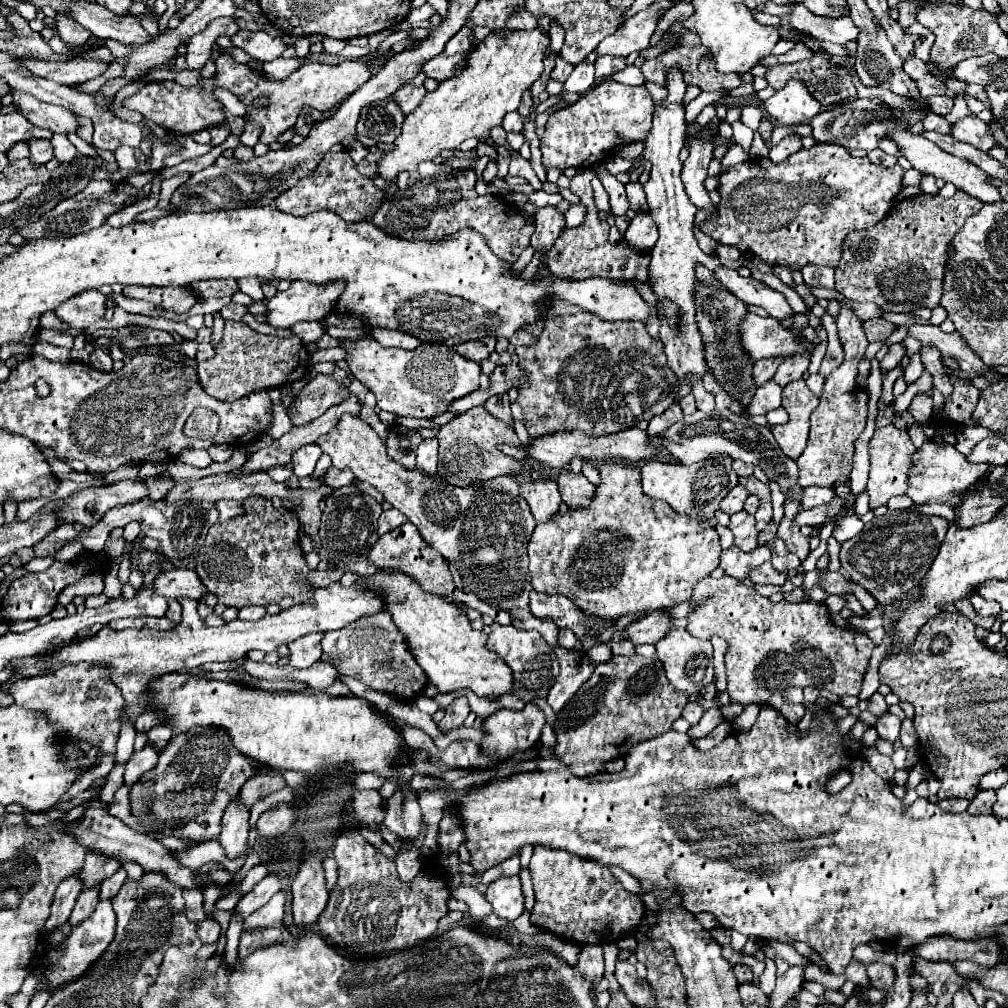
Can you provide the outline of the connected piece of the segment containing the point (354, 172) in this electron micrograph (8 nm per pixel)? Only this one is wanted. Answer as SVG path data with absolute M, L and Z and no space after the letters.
M336 144L323 156L311 176L305 176L299 180L299 184L275 198L275 208L293 216L307 216L317 210L333 210L347 222L359 222L375 216L375 212L381 208L383 196L385 194L375 188L373 180L357 170L347 149L342 144Z

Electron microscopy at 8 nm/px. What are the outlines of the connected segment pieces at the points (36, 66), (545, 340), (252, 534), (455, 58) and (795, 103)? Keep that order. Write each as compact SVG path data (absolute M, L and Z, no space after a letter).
M69 58L67 62L39 62L39 60L21 60L29 72L35 72L35 76L53 80L57 84L81 84L95 76L101 76L107 70L107 62L91 62L91 60L79 60Z
M555 302L547 316L543 334L535 346L517 348L519 366L529 372L529 384L519 388L519 406L525 414L527 432L531 438L577 430L587 436L615 434L625 428L635 428L641 420L665 412L675 398L677 378L667 368L663 344L653 340L641 322L605 322L585 310Z
M247 496L247 500L243 500L243 510L243 516L217 522L209 528L197 556L195 570L207 590L217 596L219 604L233 608L279 604L281 608L291 608L295 604L305 604L319 588L337 582L347 571L309 568L299 548L299 526L295 518L291 518L285 508L273 508L269 498Z
M461 28L455 34L455 40L451 40L451 44L447 44L447 48L435 56L435 60L427 60L427 64L423 64L421 72L427 78L433 78L437 82L453 76L455 72L465 68L465 56L475 48L475 44L471 42L473 32L469 28Z
M799 80L787 82L785 88L781 88L779 92L775 92L775 96L763 102L763 108L773 120L787 126L805 124L807 120L811 120L821 112L821 104Z

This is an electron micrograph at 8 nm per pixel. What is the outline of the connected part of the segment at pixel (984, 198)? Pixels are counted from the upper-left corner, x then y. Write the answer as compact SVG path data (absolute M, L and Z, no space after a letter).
M891 120L891 124L895 124L895 128L891 128L891 132L887 132L887 138L893 140L893 142L899 146L901 156L905 156L905 158L913 164L915 170L921 170L921 172L925 172L925 174L933 174L935 178L941 178L941 180L945 180L945 182L951 182L951 184L955 184L959 190L967 192L969 196L975 196L977 200L981 200L981 202L985 202L985 204L1003 202L1003 196L999 194L999 190L995 188L995 184L989 182L989 176L987 176L981 168L977 168L975 164L971 164L971 162L967 162L967 160L961 160L961 158L957 158L957 156L951 156L951 154L943 152L939 146L935 146L933 142L925 140L925 138L919 136L919 134L913 134L913 132L909 132L909 130L905 130L905 128L899 128L899 120Z

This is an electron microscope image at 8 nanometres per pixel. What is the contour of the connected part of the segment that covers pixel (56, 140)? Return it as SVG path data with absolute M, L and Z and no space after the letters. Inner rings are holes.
M63 132L61 134L53 134L51 144L55 148L55 158L59 162L71 162L75 158L75 154L77 154L75 146L67 140L67 134L63 134Z

